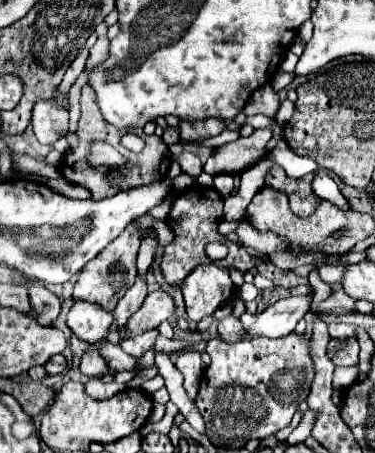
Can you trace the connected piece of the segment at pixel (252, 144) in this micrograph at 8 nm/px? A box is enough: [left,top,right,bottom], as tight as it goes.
[203,129,273,175]

